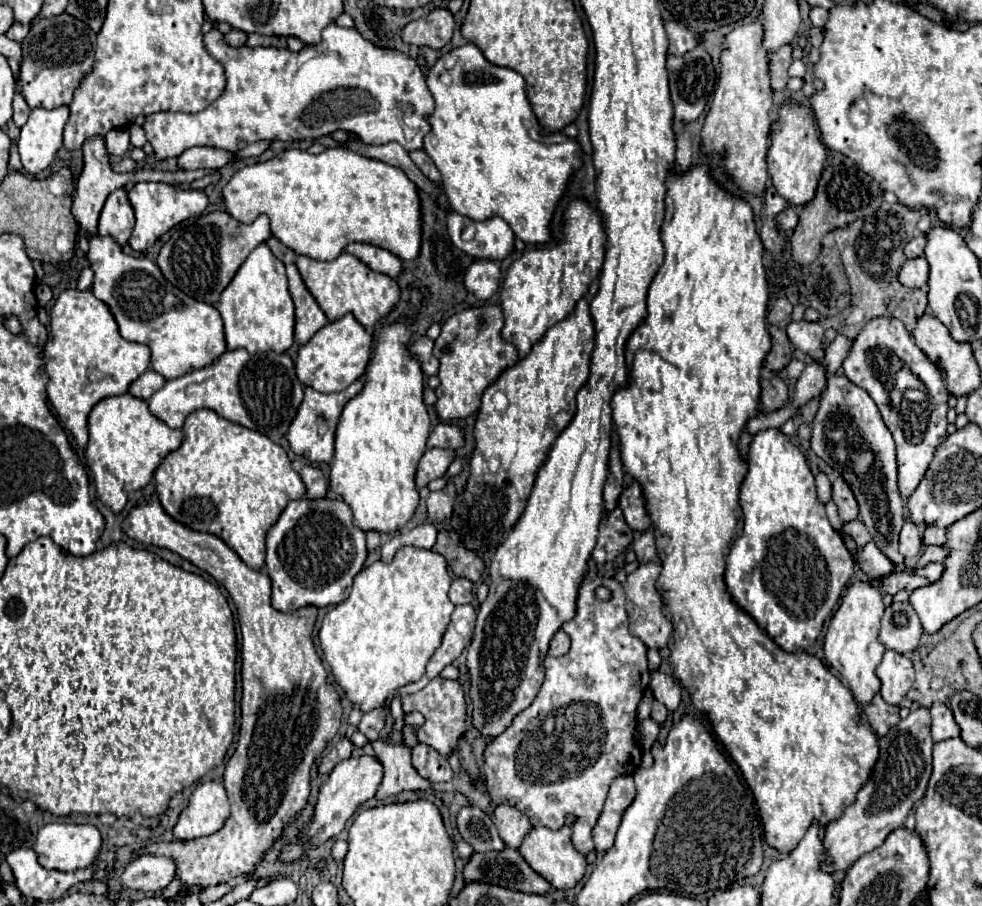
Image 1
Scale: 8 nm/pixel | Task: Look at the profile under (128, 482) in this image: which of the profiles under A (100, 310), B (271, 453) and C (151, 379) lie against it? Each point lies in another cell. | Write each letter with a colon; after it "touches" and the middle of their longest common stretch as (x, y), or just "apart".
A: touches (90, 412)
B: touches (170, 453)
C: touches (136, 397)

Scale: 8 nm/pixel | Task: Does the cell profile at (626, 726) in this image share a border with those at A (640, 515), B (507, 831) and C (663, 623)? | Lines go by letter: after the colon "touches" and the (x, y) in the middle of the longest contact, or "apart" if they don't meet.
A: apart
B: touches (519, 810)
C: touches (628, 620)

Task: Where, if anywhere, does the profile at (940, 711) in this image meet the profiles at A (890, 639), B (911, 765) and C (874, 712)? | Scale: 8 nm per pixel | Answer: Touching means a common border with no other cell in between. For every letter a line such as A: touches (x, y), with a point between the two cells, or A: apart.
A: apart
B: touches (929, 726)
C: apart

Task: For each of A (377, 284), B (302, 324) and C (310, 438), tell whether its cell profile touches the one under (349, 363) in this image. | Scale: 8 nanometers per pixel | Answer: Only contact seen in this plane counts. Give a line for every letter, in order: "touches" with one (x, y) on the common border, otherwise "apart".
A: touches (356, 321)
B: touches (313, 335)
C: touches (333, 391)

